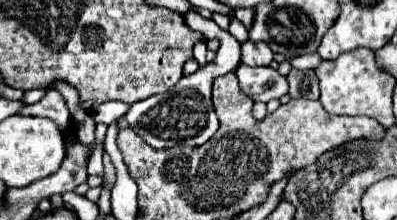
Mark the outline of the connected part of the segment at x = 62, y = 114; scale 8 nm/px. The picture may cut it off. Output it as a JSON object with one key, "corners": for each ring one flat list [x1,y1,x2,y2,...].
{"corners":[[49,88,45,92,45,96,37,104,31,104,31,106,19,110,19,114,21,116,47,116,55,124,59,124,61,128,69,126,69,120,71,120,71,114,69,114,69,108,65,104,65,98,53,88]]}

